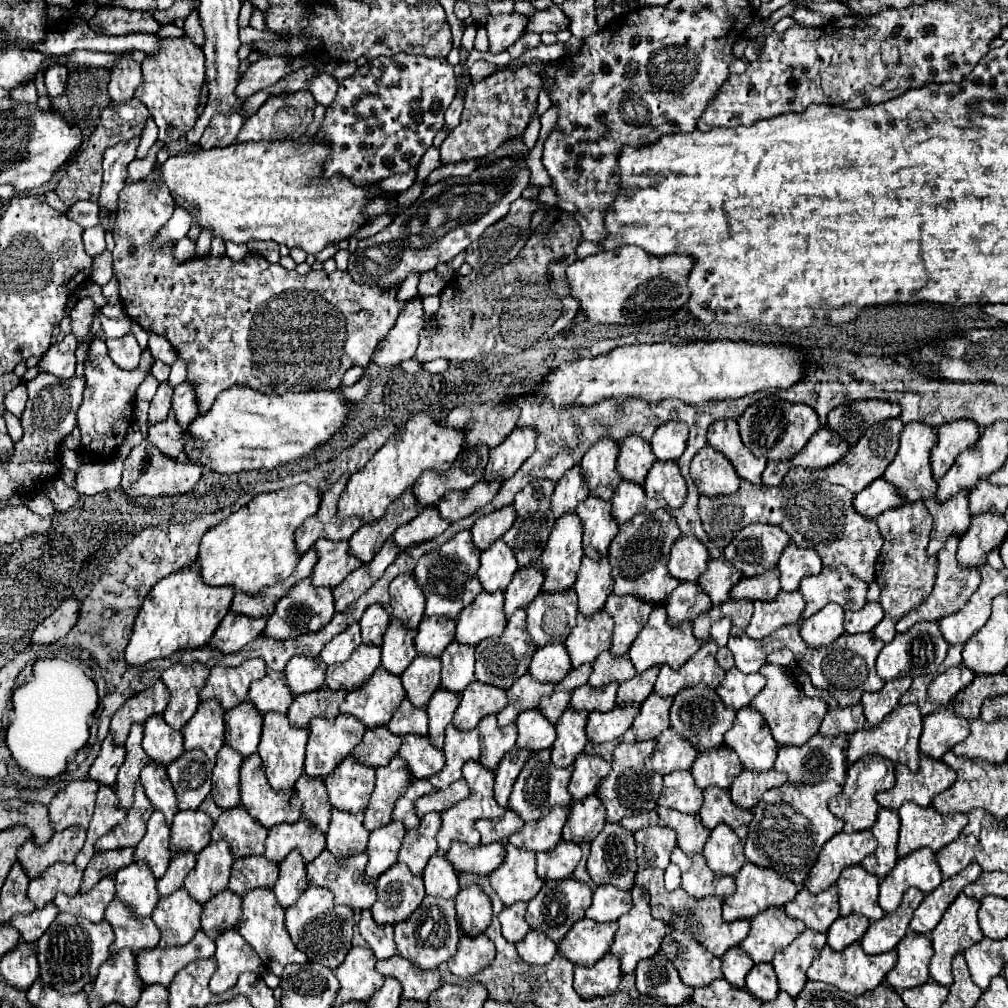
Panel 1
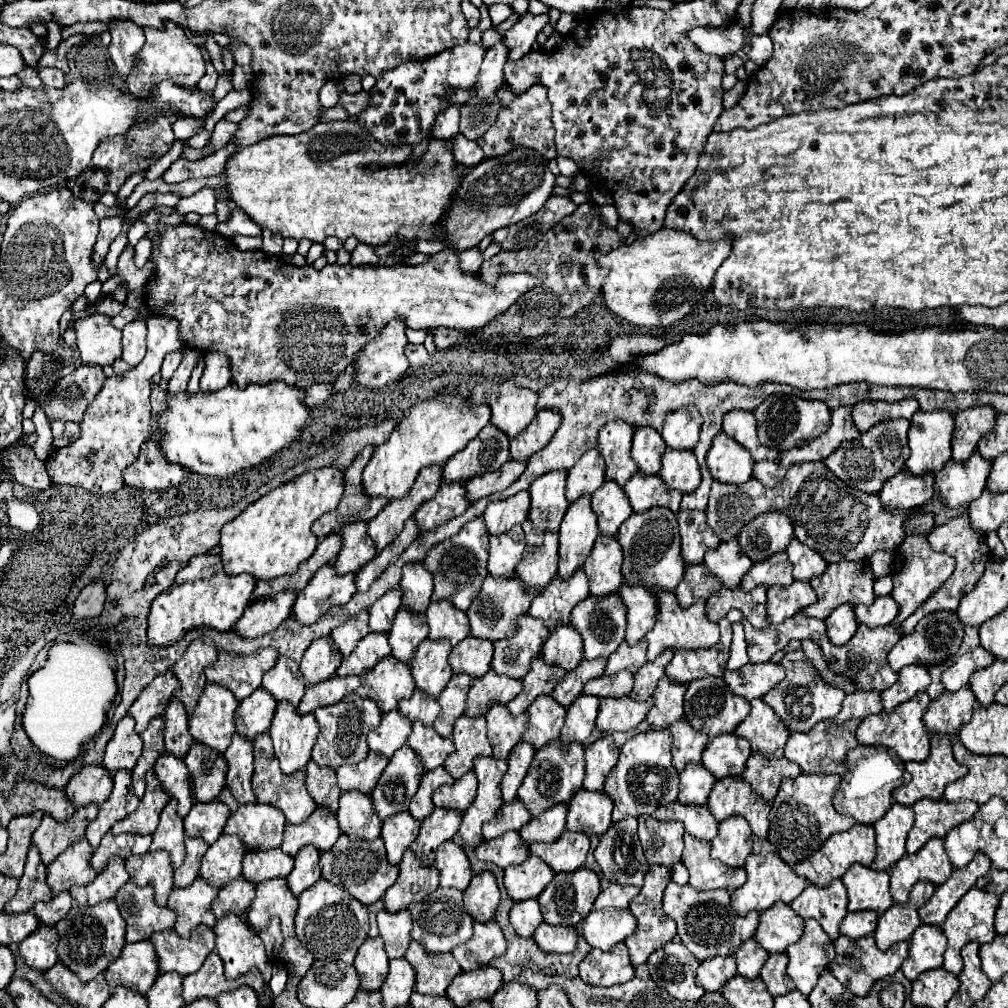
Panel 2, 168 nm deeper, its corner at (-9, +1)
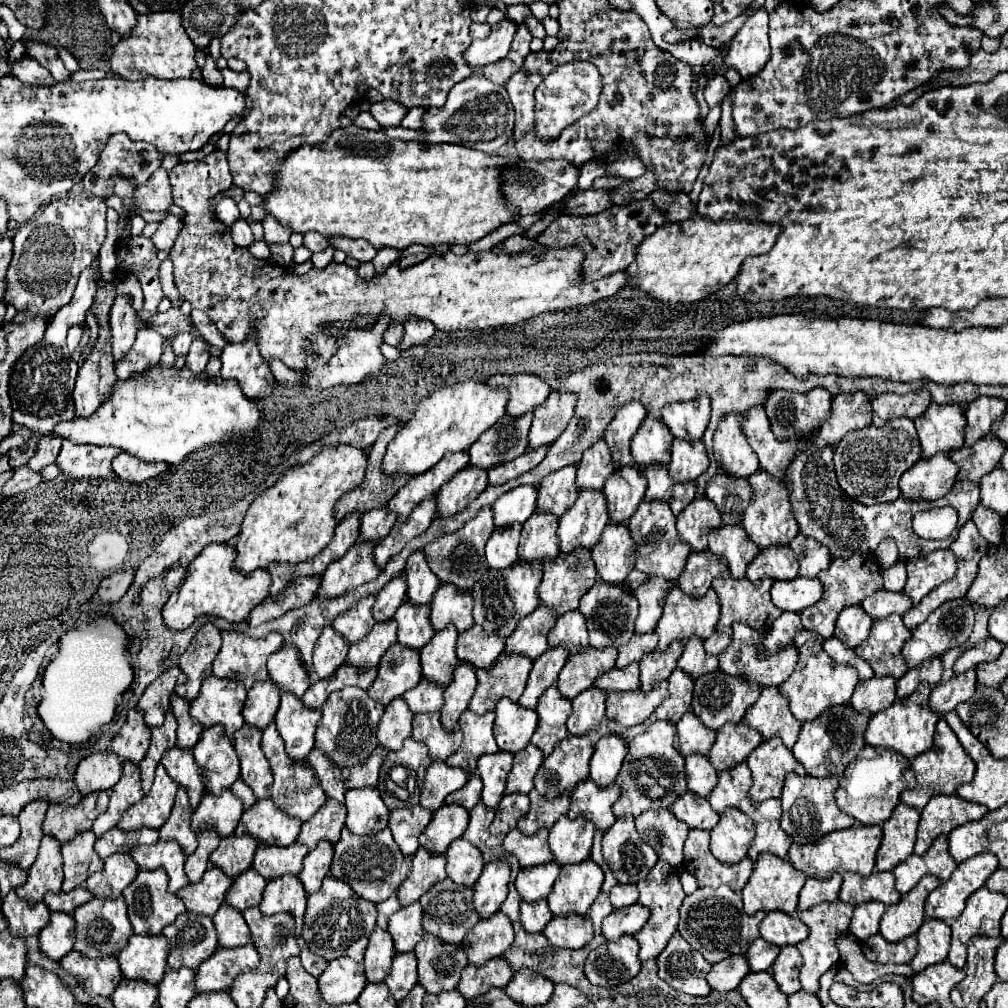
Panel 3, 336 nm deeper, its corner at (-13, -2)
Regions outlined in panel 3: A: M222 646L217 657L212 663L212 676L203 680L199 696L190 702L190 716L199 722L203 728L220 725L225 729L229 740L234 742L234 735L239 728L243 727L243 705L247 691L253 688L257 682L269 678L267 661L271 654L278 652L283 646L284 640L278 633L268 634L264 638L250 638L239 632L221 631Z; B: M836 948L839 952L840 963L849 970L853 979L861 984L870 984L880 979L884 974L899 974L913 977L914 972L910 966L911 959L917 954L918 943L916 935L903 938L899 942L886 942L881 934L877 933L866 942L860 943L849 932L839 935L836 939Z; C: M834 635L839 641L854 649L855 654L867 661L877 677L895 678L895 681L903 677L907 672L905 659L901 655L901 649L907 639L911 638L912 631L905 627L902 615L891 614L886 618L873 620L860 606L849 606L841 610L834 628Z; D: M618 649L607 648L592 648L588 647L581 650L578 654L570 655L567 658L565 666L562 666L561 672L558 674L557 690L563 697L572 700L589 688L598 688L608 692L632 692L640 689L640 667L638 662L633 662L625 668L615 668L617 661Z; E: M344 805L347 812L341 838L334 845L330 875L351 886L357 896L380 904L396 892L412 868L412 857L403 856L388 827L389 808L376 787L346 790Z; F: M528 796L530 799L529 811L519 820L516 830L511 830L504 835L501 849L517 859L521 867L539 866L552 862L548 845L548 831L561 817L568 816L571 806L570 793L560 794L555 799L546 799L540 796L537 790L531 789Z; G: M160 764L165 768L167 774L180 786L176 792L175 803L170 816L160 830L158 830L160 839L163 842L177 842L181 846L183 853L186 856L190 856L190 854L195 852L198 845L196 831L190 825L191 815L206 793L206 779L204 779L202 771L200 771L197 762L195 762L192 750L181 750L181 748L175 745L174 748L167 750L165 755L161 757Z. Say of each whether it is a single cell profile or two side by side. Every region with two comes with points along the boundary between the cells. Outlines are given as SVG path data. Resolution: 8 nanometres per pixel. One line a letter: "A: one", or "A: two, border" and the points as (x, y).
A: two, border (212, 675), (240, 680), (246, 691)
B: two, border (860, 943), (862, 953), (868, 959), (884, 963), (909, 964)
C: two, border (874, 620), (868, 635), (859, 645), (853, 648)
D: two, border (614, 667), (599, 675), (592, 683), (593, 686)
E: two, border (345, 825), (352, 833), (367, 835), (388, 827)
F: two, border (517, 829), (527, 835), (537, 833), (542, 828), (548, 830)
G: two, border (180, 787), (185, 790), (192, 811)

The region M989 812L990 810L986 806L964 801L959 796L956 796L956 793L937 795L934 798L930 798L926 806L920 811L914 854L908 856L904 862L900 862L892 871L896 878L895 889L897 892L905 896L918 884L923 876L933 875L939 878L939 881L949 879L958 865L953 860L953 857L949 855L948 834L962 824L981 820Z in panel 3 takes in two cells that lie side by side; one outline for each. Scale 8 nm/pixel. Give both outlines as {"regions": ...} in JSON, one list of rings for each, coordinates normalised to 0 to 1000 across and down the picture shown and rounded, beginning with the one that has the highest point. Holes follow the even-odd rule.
{"regions":[[[[948,787],[923,792],[913,805],[908,848],[915,849],[920,845],[930,830],[940,828],[959,815],[973,813],[981,806],[978,800],[956,795]]],[[[934,828],[928,832],[920,845],[915,849],[904,847],[897,855],[888,859],[888,882],[898,889],[916,869],[926,868],[937,874],[942,871],[949,855],[941,848],[940,828]]]]}

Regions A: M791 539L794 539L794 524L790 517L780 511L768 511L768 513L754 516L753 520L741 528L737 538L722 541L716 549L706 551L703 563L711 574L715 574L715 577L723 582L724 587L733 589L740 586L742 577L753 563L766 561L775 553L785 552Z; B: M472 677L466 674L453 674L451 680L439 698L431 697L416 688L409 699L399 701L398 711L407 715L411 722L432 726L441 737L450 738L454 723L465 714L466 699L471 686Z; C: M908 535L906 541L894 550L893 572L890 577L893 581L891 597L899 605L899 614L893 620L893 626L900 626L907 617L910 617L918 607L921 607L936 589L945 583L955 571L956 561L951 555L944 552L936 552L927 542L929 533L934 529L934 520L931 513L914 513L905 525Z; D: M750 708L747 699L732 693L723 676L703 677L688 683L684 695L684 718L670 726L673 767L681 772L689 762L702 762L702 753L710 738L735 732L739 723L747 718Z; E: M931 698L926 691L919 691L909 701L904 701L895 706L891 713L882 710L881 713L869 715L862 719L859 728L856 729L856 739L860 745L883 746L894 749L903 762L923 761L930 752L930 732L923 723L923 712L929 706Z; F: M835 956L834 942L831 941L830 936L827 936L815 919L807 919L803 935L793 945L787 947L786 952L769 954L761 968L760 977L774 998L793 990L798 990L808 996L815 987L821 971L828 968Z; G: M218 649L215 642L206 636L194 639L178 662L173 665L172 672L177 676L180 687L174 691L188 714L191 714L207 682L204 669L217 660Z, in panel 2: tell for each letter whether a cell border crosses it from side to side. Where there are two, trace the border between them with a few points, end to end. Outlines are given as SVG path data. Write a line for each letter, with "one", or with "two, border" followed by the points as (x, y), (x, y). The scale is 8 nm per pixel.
A: two, border (737, 538), (740, 548), (753, 562)
B: two, border (438, 698), (440, 710), (432, 722), (432, 726)
C: one
D: two, border (684, 717), (696, 730), (702, 731), (709, 738)
E: one
F: two, border (786, 952), (786, 973), (796, 989)
G: one

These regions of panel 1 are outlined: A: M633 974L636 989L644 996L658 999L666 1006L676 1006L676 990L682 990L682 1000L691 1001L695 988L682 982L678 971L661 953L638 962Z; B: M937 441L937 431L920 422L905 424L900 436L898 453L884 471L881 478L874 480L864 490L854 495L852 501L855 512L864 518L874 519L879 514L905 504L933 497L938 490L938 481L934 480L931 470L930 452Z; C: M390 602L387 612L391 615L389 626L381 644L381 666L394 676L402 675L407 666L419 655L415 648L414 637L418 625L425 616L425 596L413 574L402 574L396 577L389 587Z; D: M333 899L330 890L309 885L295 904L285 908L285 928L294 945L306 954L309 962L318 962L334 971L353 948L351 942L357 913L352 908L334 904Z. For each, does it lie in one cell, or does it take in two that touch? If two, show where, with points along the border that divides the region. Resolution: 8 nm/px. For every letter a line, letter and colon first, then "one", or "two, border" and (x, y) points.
A: one
B: two, border (882, 477), (895, 488), (903, 502)
C: two, border (391, 617), (398, 619), (406, 627), (416, 630)
D: one

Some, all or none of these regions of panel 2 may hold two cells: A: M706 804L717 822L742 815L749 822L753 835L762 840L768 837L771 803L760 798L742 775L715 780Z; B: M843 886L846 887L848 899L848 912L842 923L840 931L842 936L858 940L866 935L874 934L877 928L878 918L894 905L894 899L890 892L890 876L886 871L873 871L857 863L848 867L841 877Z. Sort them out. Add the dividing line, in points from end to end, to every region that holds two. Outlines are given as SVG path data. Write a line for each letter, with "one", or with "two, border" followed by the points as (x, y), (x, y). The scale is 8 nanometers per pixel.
A: one
B: two, border (848, 911), (869, 909), (874, 910), (880, 915)

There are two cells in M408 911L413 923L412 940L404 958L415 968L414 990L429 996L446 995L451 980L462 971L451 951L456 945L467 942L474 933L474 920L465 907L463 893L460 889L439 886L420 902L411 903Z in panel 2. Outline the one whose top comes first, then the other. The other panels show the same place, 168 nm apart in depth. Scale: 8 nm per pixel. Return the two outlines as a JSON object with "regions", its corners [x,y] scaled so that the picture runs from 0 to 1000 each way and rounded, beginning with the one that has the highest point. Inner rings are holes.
{"regions":[[[[436,879],[417,895],[408,896],[405,904],[410,916],[408,931],[414,936],[419,936],[426,945],[447,944],[452,938],[463,935],[469,929],[470,913],[465,909],[456,882]]],[[[408,933],[401,950],[412,960],[411,982],[420,987],[442,987],[447,972],[458,963],[447,944],[426,945],[419,936],[411,933]]]]}

